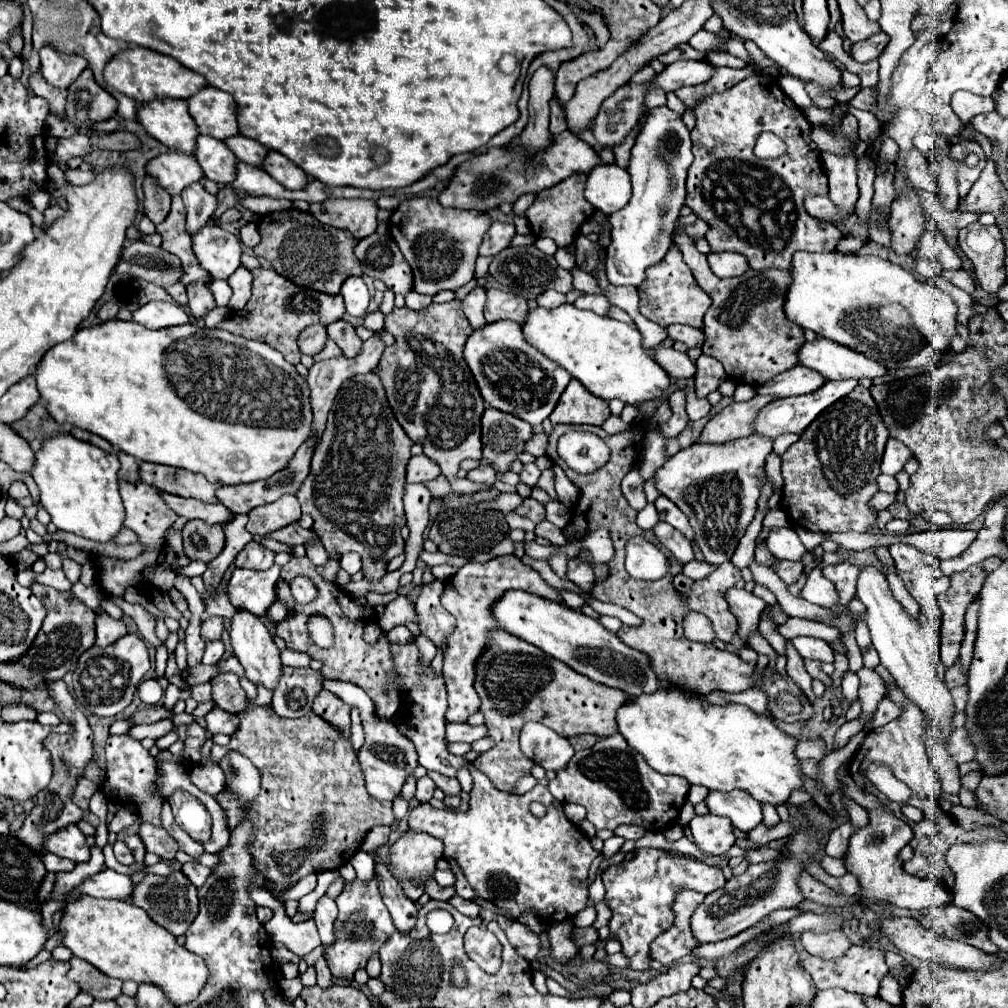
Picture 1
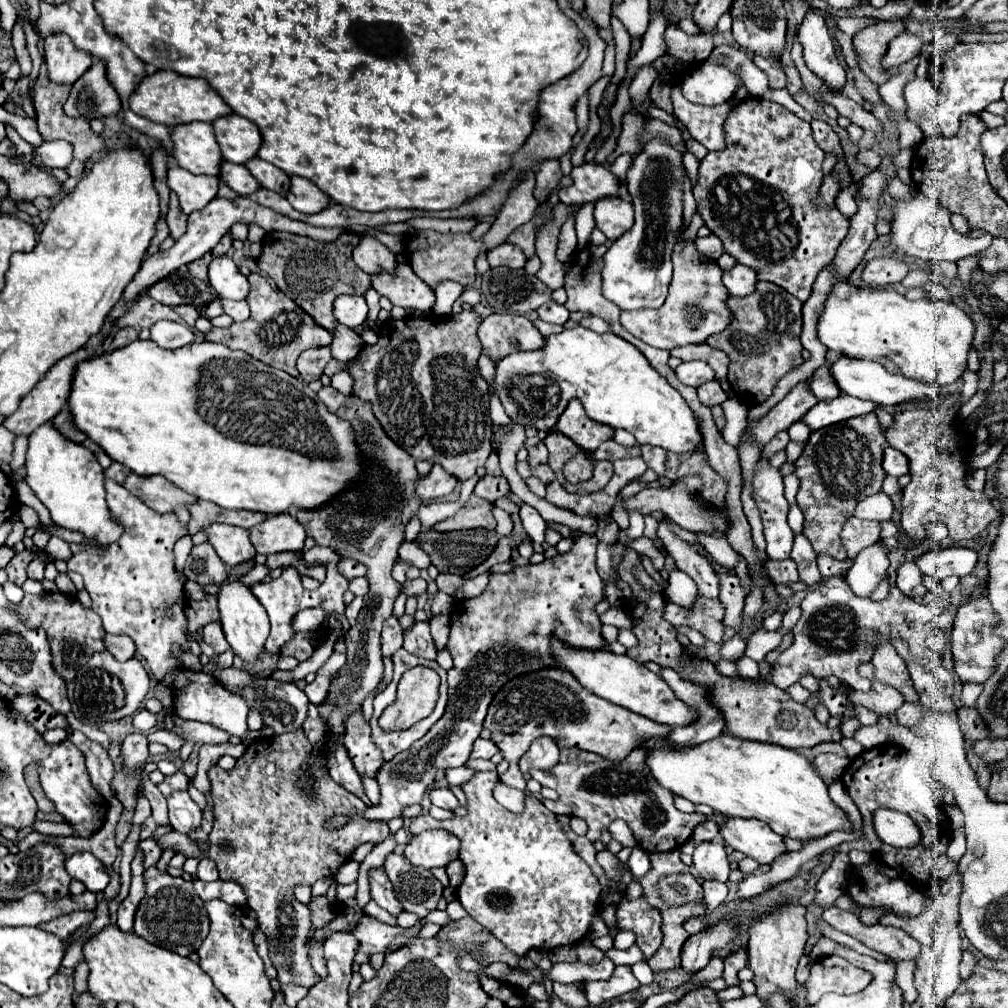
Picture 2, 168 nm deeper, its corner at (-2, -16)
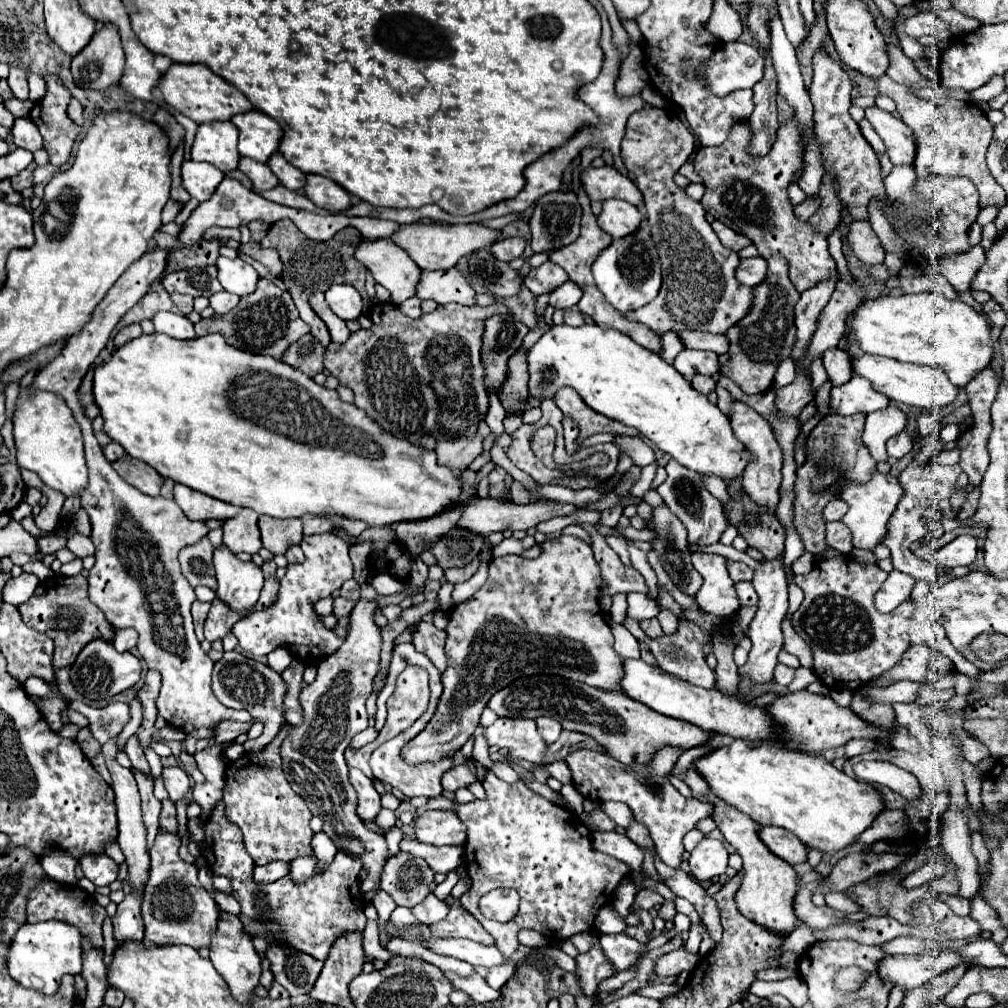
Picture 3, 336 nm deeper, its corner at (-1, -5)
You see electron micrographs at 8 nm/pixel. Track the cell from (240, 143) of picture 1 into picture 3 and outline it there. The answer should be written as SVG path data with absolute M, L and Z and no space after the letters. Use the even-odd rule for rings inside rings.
M280 153L272 155L268 161L268 167L274 171L274 175L280 179L280 183L292 191L302 191L306 185L306 175L296 169L294 165L290 165Z

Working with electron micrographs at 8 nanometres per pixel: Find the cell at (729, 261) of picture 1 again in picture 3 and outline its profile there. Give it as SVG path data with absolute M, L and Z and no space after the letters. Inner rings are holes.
M752 257L752 259L742 259L738 269L736 269L736 277L740 283L748 285L748 287L756 287L760 285L760 281L764 281L768 269L766 269L766 261L762 257Z

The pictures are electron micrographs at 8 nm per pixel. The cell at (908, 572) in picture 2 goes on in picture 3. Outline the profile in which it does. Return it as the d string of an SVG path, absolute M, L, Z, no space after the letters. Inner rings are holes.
M892 571L888 575L888 579L884 581L884 585L876 591L874 597L874 605L880 613L890 613L892 609L896 609L902 601L910 599L910 591L914 587L914 579L900 573L900 571Z

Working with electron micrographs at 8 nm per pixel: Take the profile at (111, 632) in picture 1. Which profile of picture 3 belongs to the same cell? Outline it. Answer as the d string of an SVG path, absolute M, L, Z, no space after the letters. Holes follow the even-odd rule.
M118 629L116 637L114 637L114 647L116 651L124 653L124 651L134 651L138 643L138 633L134 629Z

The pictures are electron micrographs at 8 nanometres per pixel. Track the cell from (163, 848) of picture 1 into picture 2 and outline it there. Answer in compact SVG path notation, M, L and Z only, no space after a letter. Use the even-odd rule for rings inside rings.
M303 730L255 740L233 770L209 768L215 822L207 850L175 830L157 838L161 850L171 848L175 854L185 854L185 858L215 860L219 878L233 880L243 888L247 906L257 912L259 926L269 938L269 956L277 968L277 980L305 988L315 986L319 980L311 970L305 948L311 912L307 904L297 902L295 886L313 886L317 880L333 878L341 864L351 860L357 846L365 842L379 844L389 834L387 822L367 820L363 816L367 804L353 792L345 792L319 760L313 756L313 744ZM307 760L313 760L311 774L303 774ZM333 816L347 816L349 820L345 826L329 830L325 824ZM221 842L233 844L233 852L221 852Z

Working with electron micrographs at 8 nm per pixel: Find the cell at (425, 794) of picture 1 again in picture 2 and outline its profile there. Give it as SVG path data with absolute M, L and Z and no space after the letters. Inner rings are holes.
M447 788L431 790L429 800L431 800L431 804L441 806L441 808L449 808L449 810L455 810L455 806L457 806L457 798L455 798L455 796L451 794L451 790L447 790Z

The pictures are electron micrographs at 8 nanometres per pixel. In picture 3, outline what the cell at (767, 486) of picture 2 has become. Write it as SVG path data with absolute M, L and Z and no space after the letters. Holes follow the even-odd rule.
M734 399L732 401L732 409L730 409L730 421L732 421L732 429L734 429L734 435L746 445L748 451L754 453L754 461L746 467L744 471L744 479L742 479L742 485L746 489L746 493L750 495L750 499L758 505L766 505L770 511L776 509L778 501L780 501L780 483L782 483L782 451L780 451L780 445L772 433L772 427L768 425L768 421L758 415L750 405L742 403L740 399Z

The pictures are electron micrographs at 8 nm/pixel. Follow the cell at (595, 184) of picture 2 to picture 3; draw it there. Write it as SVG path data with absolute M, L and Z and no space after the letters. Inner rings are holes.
M588 167L582 173L582 183L584 189L588 193L588 197L592 201L606 201L606 199L624 199L632 205L640 205L642 203L642 193L638 191L638 187L634 185L634 181L630 181L628 177L620 175L614 167Z

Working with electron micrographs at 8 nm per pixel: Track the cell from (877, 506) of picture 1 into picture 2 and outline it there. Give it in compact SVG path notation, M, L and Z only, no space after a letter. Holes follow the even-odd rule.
M851 518L845 522L841 538L847 544L847 556L853 558L859 550L881 540L881 522Z

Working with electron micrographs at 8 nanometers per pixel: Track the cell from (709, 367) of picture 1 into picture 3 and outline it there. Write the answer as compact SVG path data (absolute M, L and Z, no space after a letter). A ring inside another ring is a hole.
M694 375L694 379L692 379L692 387L694 387L698 393L708 395L708 393L714 391L716 383L714 383L710 377L706 377L706 375Z

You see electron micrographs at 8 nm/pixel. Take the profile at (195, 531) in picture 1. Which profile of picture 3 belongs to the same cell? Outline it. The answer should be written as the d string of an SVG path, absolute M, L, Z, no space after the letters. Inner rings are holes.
M208 537L200 539L194 545L188 545L180 551L178 559L182 565L182 573L188 579L192 587L204 585L216 591L216 575L214 575L214 565L212 565L212 553L214 547L208 541Z

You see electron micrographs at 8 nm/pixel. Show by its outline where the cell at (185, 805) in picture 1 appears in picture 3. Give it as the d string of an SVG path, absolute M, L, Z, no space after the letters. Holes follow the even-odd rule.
M166 767L164 769L164 787L172 801L178 801L190 791L190 777L182 767Z

